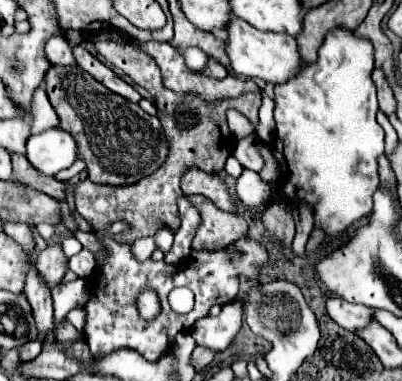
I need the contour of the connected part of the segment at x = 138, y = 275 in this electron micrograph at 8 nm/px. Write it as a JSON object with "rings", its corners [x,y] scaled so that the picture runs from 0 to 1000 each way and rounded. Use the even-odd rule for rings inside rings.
{"rings":[[[231,604],[241,630],[251,635],[256,651],[266,651],[266,677],[256,688],[256,703],[246,703],[241,719],[221,730],[226,745],[226,777],[221,793],[206,803],[211,808],[211,898],[231,934],[241,929],[271,929],[286,913],[331,913],[341,919],[361,945],[391,950],[420,908],[430,908],[430,892],[445,871],[475,866],[475,856],[515,829],[520,808],[530,798],[570,798],[575,787],[590,782],[595,761],[595,724],[604,719],[619,735],[639,735],[649,709],[669,693],[669,667],[659,646],[624,625],[624,619],[600,619],[600,630],[585,630],[575,646],[555,656],[480,656],[475,672],[455,693],[415,693],[410,682],[361,682],[346,688],[326,646],[311,635],[291,635],[281,625],[281,604]],[[376,751],[391,761],[400,777],[400,824],[381,845],[361,845],[341,824],[336,803],[336,777],[346,772],[351,756]],[[435,751],[465,751],[485,772],[485,808],[470,824],[435,824],[415,793],[415,772]]]}

